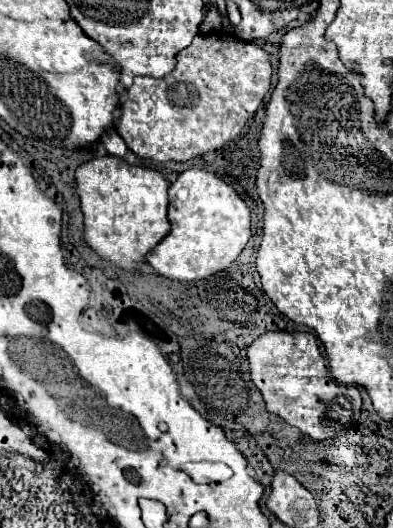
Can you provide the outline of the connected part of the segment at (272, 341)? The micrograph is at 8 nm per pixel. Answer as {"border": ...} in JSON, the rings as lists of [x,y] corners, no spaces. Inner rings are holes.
{"border":[[[264,332],[258,336],[248,348],[252,382],[262,390],[262,398],[266,410],[270,414],[280,416],[286,424],[298,428],[302,434],[308,434],[312,440],[324,440],[328,432],[336,430],[336,420],[342,422],[358,422],[360,406],[348,404],[360,396],[356,386],[338,384],[326,368],[326,360],[320,354],[320,346],[316,344],[314,334],[306,332]],[[350,406],[350,408],[348,408]]]}

